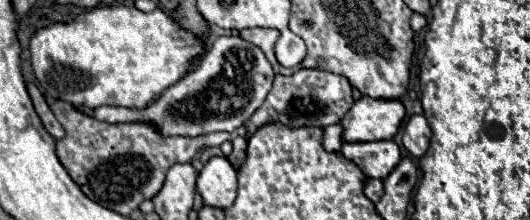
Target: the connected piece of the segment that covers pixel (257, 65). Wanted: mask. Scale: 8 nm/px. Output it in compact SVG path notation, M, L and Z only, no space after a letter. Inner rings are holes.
M220 36L206 52L196 70L170 86L154 104L144 110L122 106L98 106L94 118L110 124L154 122L164 136L200 136L208 132L232 132L242 126L266 100L274 80L274 70L264 52L240 36Z

